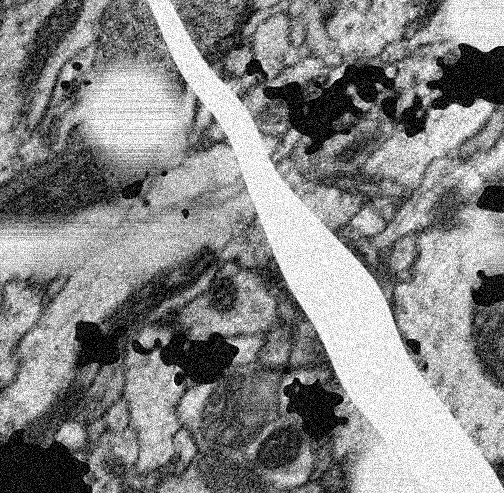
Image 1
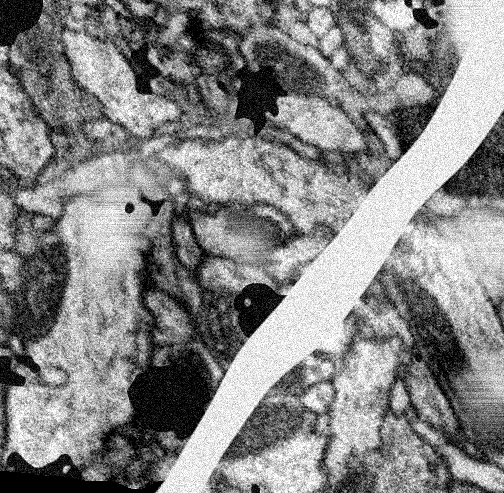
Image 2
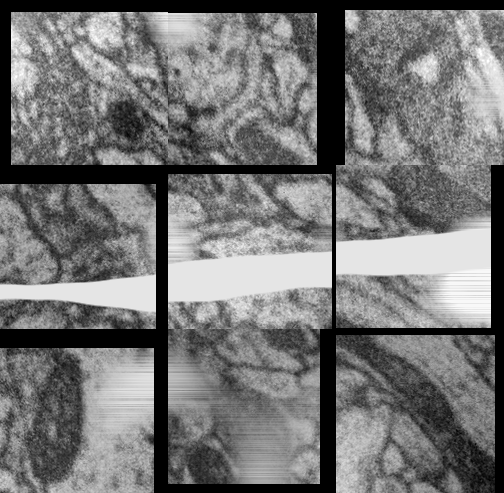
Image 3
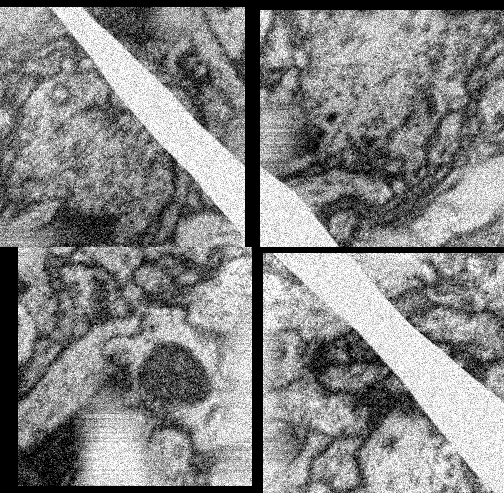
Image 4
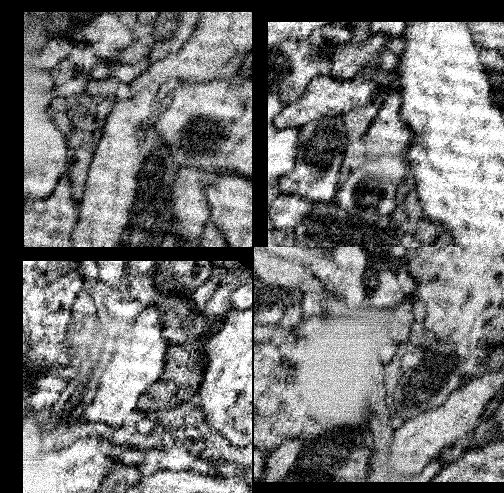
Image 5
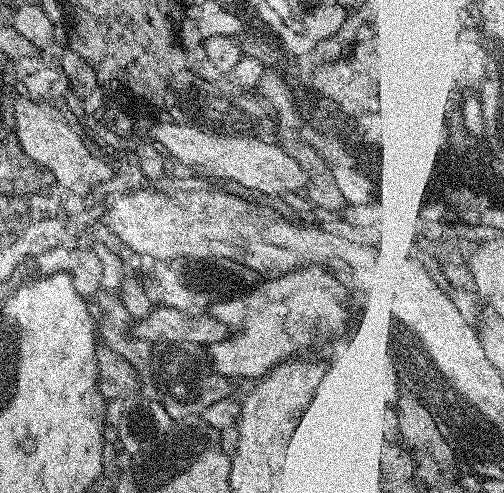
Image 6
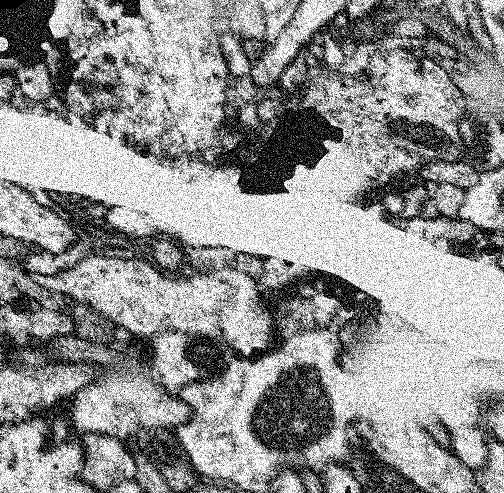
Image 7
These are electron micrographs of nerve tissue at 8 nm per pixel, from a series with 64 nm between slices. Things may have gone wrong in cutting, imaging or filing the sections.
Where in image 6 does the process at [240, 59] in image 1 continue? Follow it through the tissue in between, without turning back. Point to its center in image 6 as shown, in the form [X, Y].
[222, 53]

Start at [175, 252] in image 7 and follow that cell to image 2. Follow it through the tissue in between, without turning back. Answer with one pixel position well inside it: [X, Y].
[215, 99]

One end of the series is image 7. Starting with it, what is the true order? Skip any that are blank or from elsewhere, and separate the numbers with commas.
7, 4, 5, 6, 2, 3, 1

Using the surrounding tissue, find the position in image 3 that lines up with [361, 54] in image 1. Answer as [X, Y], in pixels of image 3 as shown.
[203, 103]

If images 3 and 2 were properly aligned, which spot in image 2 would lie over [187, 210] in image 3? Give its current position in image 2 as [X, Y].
[168, 112]

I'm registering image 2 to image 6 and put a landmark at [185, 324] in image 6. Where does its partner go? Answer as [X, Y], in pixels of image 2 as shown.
[229, 271]

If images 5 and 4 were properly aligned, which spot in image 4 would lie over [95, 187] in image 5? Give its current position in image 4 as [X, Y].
[52, 375]

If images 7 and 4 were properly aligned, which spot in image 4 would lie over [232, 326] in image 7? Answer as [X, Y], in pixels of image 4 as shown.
[243, 308]

